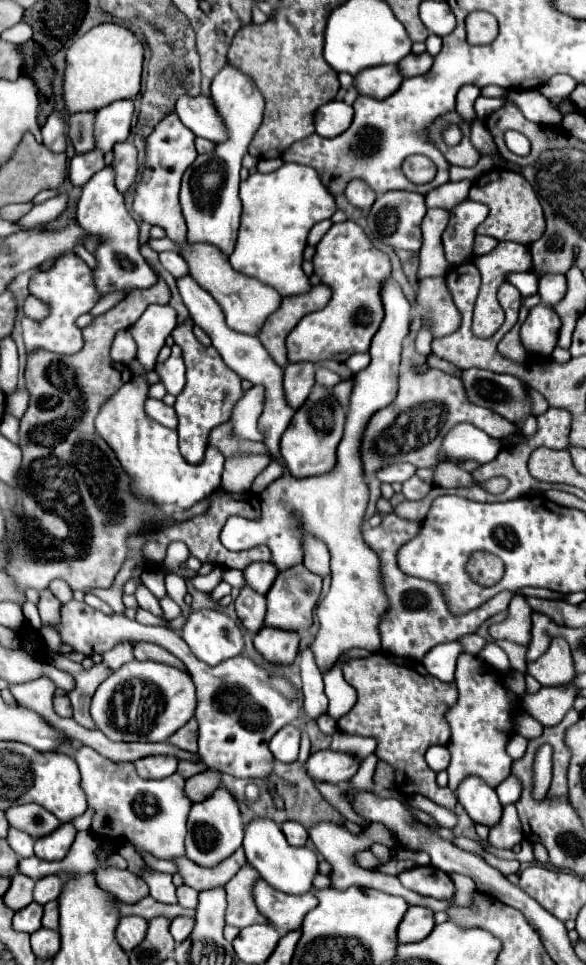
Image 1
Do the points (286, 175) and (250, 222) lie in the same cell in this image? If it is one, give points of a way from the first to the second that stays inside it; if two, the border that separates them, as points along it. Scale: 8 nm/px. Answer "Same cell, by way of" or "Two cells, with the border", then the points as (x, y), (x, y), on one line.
Same cell, by way of (274, 204)

